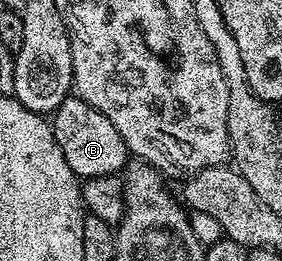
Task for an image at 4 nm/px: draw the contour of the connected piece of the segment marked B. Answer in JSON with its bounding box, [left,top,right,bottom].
[52,99,128,180]

